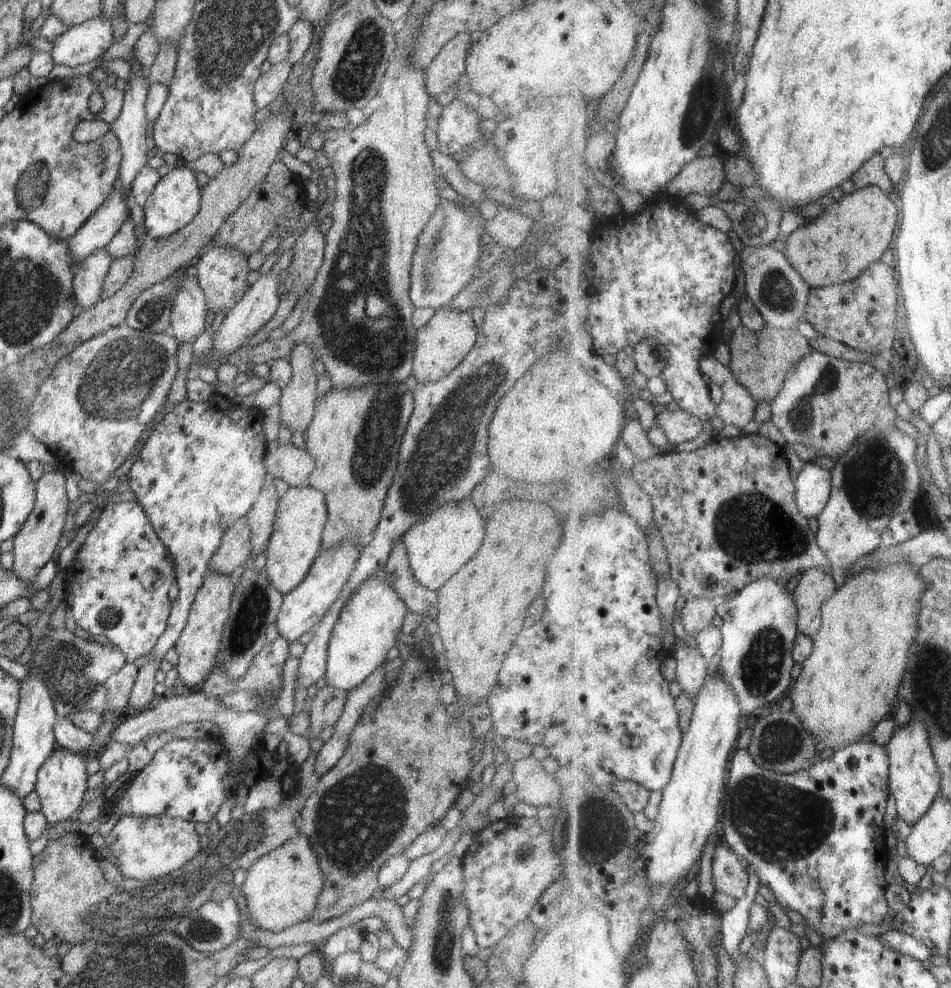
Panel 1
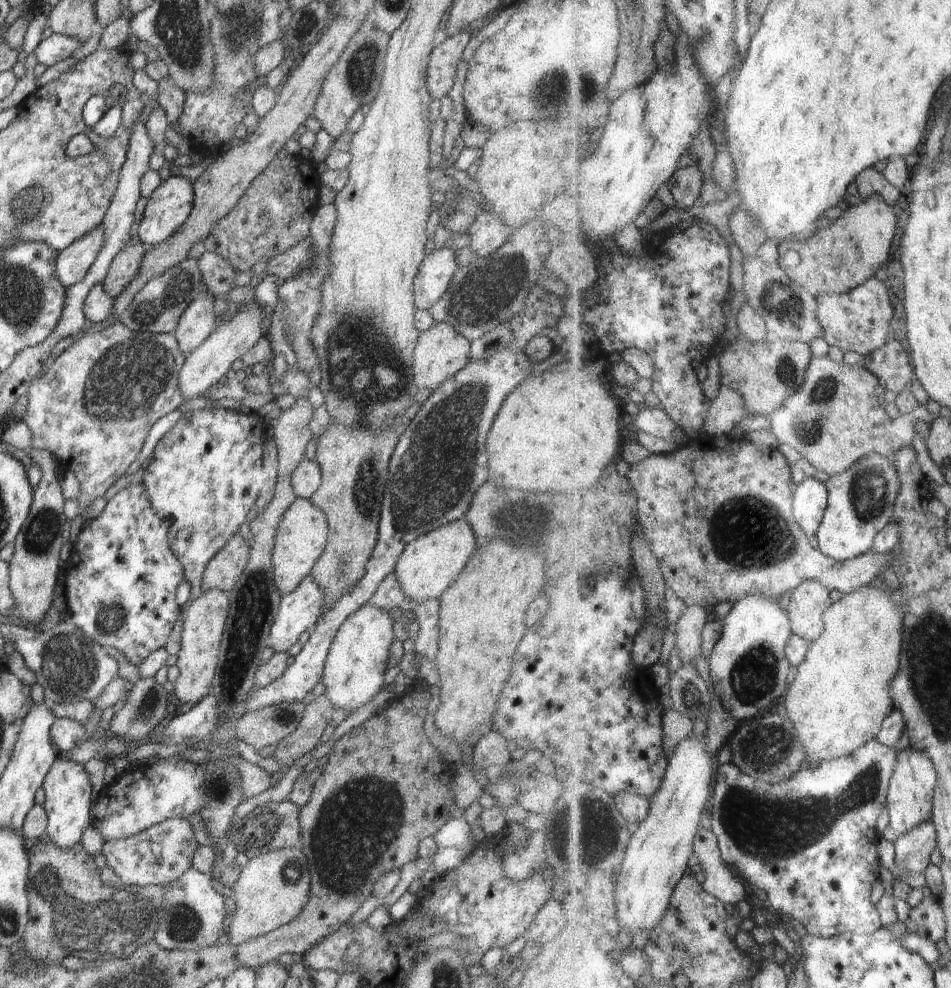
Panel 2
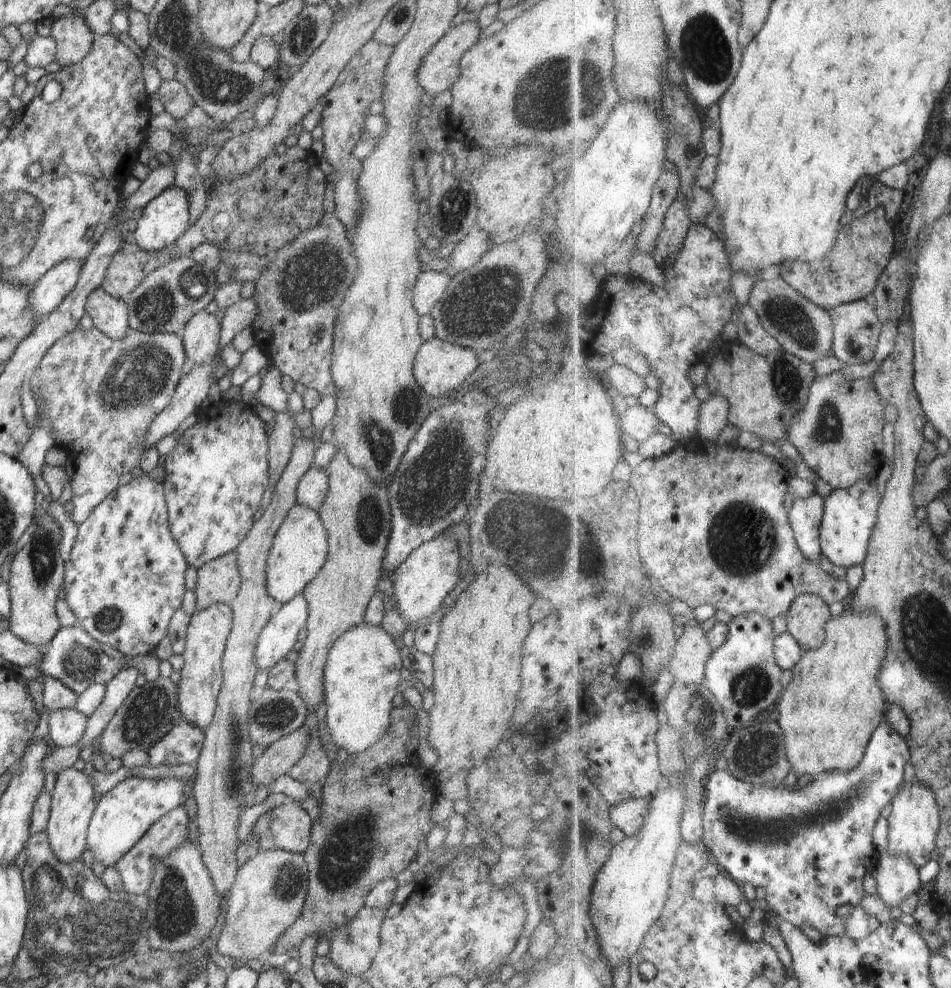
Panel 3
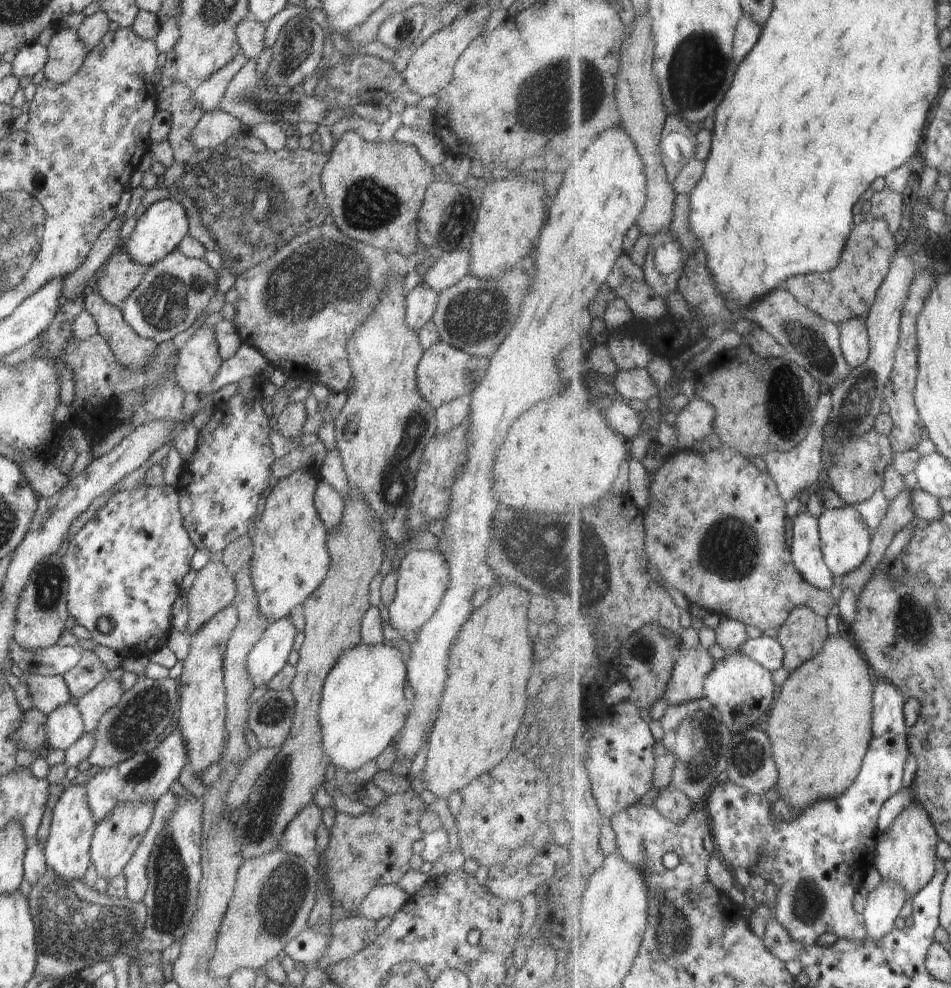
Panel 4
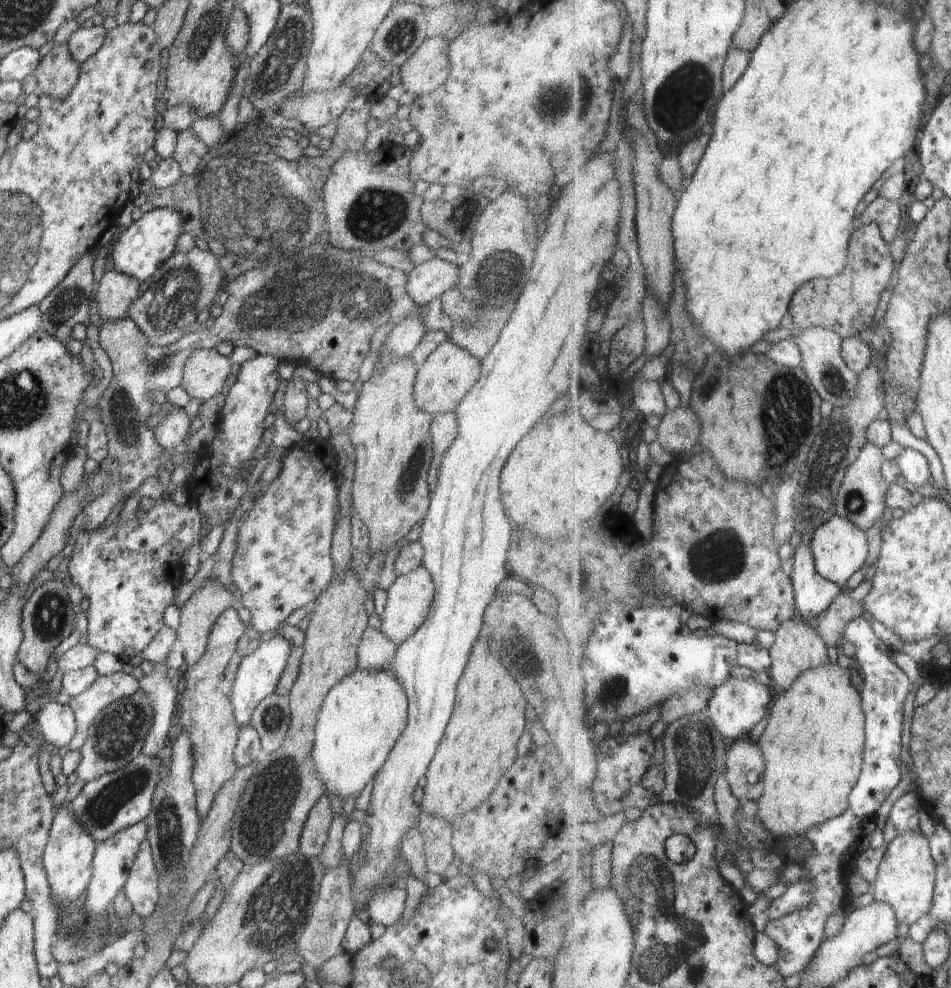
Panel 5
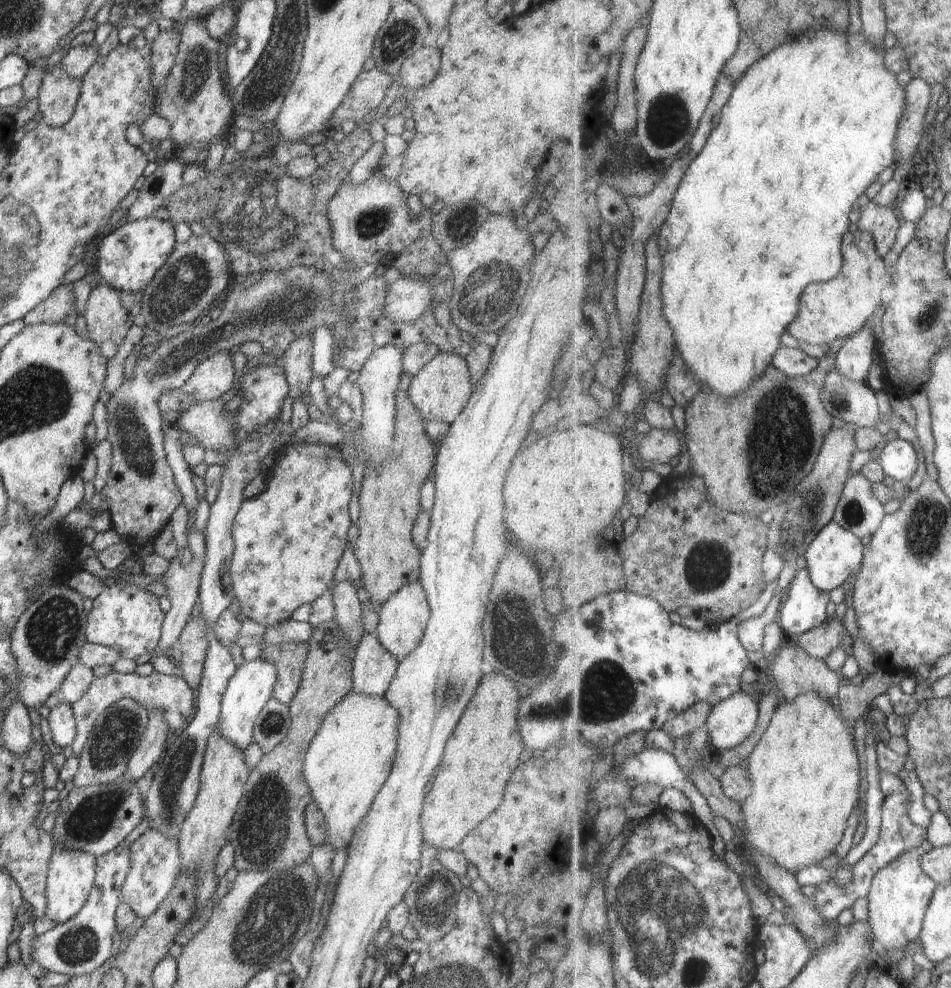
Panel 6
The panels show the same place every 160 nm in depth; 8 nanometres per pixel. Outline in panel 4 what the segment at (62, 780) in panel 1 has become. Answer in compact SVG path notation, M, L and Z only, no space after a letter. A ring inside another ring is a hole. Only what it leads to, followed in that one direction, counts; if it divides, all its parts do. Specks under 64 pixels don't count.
M66 782L63 794L58 798L53 809L49 837L43 846L43 853L48 868L68 882L82 880L88 865L91 863L90 845L93 837L94 813L87 801L85 785Z

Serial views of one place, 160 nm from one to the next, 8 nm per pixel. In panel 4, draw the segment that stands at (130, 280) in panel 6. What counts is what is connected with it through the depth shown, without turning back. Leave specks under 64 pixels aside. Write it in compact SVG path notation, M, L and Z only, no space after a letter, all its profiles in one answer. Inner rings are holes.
M163 199L150 205L140 218L129 239L125 243L125 251L138 264L151 267L161 261L167 254L179 248L182 239L189 234L189 218L179 201Z

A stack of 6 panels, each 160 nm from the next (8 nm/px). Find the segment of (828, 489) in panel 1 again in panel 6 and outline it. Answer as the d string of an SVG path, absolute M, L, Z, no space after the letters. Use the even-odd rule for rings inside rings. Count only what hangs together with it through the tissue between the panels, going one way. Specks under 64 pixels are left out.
M807 567L800 569L793 579L789 598L782 603L778 620L789 638L803 635L828 622L830 593L814 584Z

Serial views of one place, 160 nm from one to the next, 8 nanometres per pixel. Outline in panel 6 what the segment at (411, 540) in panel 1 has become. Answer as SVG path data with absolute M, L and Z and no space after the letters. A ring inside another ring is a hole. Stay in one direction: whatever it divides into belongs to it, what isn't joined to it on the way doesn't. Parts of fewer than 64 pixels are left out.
M420 581L405 584L400 590L397 590L386 602L381 604L378 613L380 618L376 631L378 640L394 660L400 662L418 646L430 618L427 594Z

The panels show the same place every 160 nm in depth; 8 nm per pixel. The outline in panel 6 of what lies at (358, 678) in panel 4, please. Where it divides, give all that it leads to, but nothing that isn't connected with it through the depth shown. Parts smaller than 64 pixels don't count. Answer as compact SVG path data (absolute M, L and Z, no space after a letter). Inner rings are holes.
M352 690L327 712L306 751L304 778L310 787L313 801L324 815L327 824L326 843L330 842L336 852L344 844L350 844L360 821L370 811L374 797L388 778L397 747L398 725L399 712L389 705L385 695L367 695Z

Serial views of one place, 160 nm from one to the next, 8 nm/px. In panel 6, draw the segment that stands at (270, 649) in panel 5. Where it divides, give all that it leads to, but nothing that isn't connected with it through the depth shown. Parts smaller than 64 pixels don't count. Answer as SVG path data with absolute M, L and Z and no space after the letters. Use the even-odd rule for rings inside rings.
M262 657L252 661L244 661L237 667L234 676L227 684L221 700L220 722L221 735L233 742L242 752L253 742L253 726L259 712L273 697L273 688L277 679L274 664Z

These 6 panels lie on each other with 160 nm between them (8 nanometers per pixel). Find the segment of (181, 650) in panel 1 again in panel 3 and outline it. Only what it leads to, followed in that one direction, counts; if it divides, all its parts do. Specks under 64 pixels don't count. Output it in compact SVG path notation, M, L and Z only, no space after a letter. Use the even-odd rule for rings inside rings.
M216 603L202 610L195 611L187 627L186 643L183 653L184 666L179 671L180 681L177 685L179 694L179 712L184 720L205 730L212 722L218 693L222 686L222 659L233 625L233 612L227 603Z

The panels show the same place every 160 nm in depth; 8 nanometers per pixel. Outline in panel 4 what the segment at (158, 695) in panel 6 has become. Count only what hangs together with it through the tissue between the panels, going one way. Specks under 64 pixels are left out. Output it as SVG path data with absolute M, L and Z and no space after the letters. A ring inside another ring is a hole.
M108 676L96 688L75 700L83 718L85 732L94 731L102 715L116 706L123 694L121 682Z

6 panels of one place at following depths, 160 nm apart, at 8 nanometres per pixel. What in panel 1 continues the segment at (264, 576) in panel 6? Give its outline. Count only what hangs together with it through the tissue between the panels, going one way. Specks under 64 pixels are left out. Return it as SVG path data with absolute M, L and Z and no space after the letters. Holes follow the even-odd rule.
M308 484L288 487L279 497L273 531L267 544L266 565L263 569L270 584L283 596L292 592L304 580L321 551L327 514L324 494Z

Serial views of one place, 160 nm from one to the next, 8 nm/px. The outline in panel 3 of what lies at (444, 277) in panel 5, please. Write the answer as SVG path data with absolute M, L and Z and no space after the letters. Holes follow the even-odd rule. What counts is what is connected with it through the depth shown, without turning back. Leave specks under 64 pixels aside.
M474 225L470 232L454 247L450 264L446 270L448 276L472 268L486 251L494 246L489 234Z

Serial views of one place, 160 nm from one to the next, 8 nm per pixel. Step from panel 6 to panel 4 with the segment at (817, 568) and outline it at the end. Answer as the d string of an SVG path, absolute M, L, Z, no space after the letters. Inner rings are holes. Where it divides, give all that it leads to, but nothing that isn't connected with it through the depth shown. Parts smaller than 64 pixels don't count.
M848 505L837 509L825 509L820 517L820 538L822 552L832 572L844 576L858 570L871 555L874 536L858 505Z

